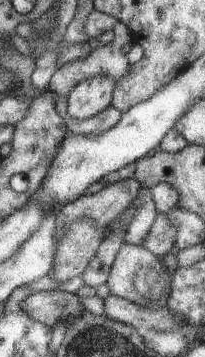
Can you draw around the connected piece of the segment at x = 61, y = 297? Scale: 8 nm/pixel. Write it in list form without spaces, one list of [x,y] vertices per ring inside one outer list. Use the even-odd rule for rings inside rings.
[[[38,290],[28,295],[21,302],[21,309],[29,317],[52,327],[57,320],[70,323],[72,317],[80,317],[84,307],[76,294],[68,294],[60,290]]]

